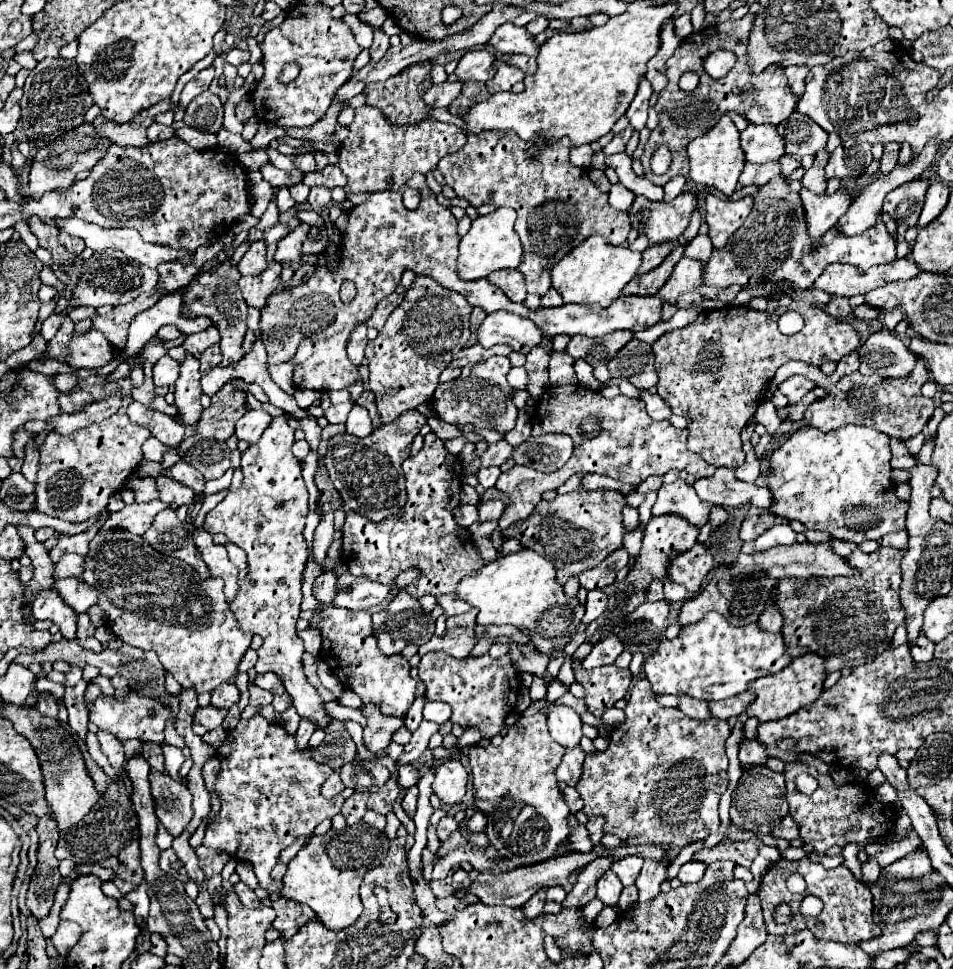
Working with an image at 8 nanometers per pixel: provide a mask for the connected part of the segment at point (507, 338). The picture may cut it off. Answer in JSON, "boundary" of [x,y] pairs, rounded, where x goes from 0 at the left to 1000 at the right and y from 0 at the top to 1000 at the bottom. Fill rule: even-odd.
{"boundary":[[[522,321],[513,323],[505,337],[501,340],[501,352],[513,360],[522,354],[530,354],[538,358],[540,362],[555,364],[561,356],[566,356],[570,350],[568,342],[557,333],[555,329],[549,329],[545,325],[532,323],[532,321]]]}

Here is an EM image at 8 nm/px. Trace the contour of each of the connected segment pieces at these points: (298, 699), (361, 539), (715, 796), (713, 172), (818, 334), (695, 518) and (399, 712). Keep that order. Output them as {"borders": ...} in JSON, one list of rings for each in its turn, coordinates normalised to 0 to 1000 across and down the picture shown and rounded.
{"borders":[[[[289,430],[274,453],[253,467],[253,503],[238,509],[238,513],[217,529],[213,546],[238,552],[242,560],[259,571],[261,591],[251,600],[251,612],[242,622],[242,631],[255,651],[276,657],[268,692],[291,695],[305,717],[312,736],[318,742],[331,744],[333,750],[341,750],[345,738],[341,736],[331,709],[324,707],[318,695],[318,662],[310,649],[316,633],[318,589],[324,577],[322,558],[318,554],[320,534],[324,529],[324,509],[316,492],[316,476],[305,467],[305,459],[307,443],[303,441],[301,430]]],[[[456,447],[446,449],[446,459],[444,463],[435,470],[429,472],[423,478],[423,488],[425,488],[425,498],[427,498],[427,517],[423,521],[423,529],[419,534],[408,534],[398,540],[375,531],[373,527],[366,527],[362,534],[362,542],[358,546],[360,550],[360,579],[366,583],[370,593],[381,593],[389,600],[410,604],[412,598],[427,585],[442,585],[444,593],[440,600],[427,606],[427,612],[433,616],[442,614],[454,614],[467,628],[467,635],[482,635],[490,633],[494,624],[480,614],[480,602],[494,589],[505,587],[509,579],[503,575],[492,546],[486,546],[477,540],[475,536],[475,525],[482,521],[482,505],[484,505],[484,492],[486,492],[486,482],[477,470],[473,470],[465,455]]],[[[672,701],[666,706],[656,730],[656,744],[641,754],[639,771],[635,775],[616,777],[612,798],[603,814],[614,829],[612,839],[616,843],[635,843],[635,860],[650,862],[654,870],[662,872],[694,870],[694,874],[700,874],[698,891],[683,891],[683,886],[677,886],[675,897],[668,903],[666,913],[671,917],[671,932],[675,932],[692,922],[692,913],[700,907],[700,895],[704,886],[708,886],[721,870],[736,868],[754,856],[754,822],[765,810],[761,765],[767,759],[767,752],[763,744],[757,742],[729,744],[721,742],[721,738],[717,738],[712,732],[694,730],[685,719],[683,706],[679,701]]],[[[759,119],[757,125],[746,135],[727,143],[721,150],[721,158],[723,158],[723,168],[725,168],[723,183],[729,189],[740,191],[740,193],[748,191],[754,197],[759,197],[761,201],[767,201],[771,197],[773,185],[775,185],[775,181],[780,176],[780,170],[782,170],[782,162],[780,162],[780,154],[775,150],[775,135],[765,121]]],[[[834,311],[832,319],[845,329],[845,337],[834,346],[822,346],[815,340],[824,317],[807,323],[765,315],[757,321],[738,321],[731,331],[717,340],[700,342],[685,354],[692,387],[689,406],[708,428],[717,428],[723,434],[721,463],[736,470],[742,478],[773,482],[782,476],[775,453],[778,443],[788,434],[794,418],[801,414],[801,399],[822,375],[836,370],[859,379],[861,368],[880,373],[906,356],[893,333],[878,331],[861,317]]],[[[710,494],[692,505],[689,517],[683,527],[685,531],[710,529],[719,534],[723,540],[736,544],[744,536],[744,525],[746,525],[746,519],[736,517],[725,501],[721,501],[717,494]]],[[[410,608],[402,622],[383,628],[383,631],[368,631],[360,626],[345,624],[339,633],[331,633],[326,637],[324,647],[337,649],[339,655],[339,680],[345,686],[345,690],[352,695],[352,699],[362,707],[362,711],[370,711],[381,725],[393,725],[400,730],[404,738],[423,740],[427,738],[431,725],[435,723],[435,709],[438,703],[429,697],[429,682],[423,676],[402,676],[396,668],[396,659],[391,657],[389,647],[389,633],[400,631],[408,624],[408,620],[417,614],[417,608]]]]}

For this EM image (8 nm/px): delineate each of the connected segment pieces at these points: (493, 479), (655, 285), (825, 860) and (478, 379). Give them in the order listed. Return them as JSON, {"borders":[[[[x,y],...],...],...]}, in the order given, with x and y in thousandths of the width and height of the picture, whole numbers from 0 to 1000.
{"borders":[[[[505,482],[503,488],[501,488],[503,498],[505,498],[505,503],[509,503],[509,505],[517,503],[517,501],[522,498],[522,492],[524,492],[524,490],[526,490],[526,484],[524,484],[524,482]]],[[[719,251],[719,253],[708,253],[706,255],[706,259],[704,259],[704,263],[700,263],[700,267],[696,267],[696,271],[692,273],[692,276],[687,276],[687,278],[683,278],[681,282],[677,282],[677,284],[668,284],[668,286],[664,286],[662,288],[662,292],[658,292],[658,296],[654,298],[654,304],[687,304],[696,294],[698,294],[698,290],[702,288],[702,284],[704,284],[704,280],[706,280],[706,276],[710,273],[710,269],[717,265],[717,261],[719,261],[719,255],[721,255],[723,251]]],[[[848,880],[847,885],[850,889],[863,891],[863,893],[867,897],[874,897],[880,893],[885,893],[885,891],[886,891],[886,885],[882,881],[876,882],[876,883],[864,882],[864,884],[859,884],[859,883],[855,882],[854,880]]],[[[513,368],[505,375],[492,375],[484,381],[484,387],[475,393],[461,395],[450,418],[456,428],[475,439],[498,439],[501,443],[519,443],[524,447],[534,447],[542,434],[542,420],[538,418],[538,401],[534,399],[530,387],[536,375],[532,368]]]]}

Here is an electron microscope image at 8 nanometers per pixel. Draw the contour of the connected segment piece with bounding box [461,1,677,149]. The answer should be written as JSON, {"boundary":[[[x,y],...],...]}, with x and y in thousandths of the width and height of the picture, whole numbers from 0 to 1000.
{"boundary":[[[662,1],[656,13],[641,18],[631,28],[616,28],[614,32],[605,34],[582,34],[568,46],[568,55],[563,57],[563,75],[551,77],[549,96],[519,96],[511,104],[505,104],[498,110],[494,110],[494,115],[490,115],[490,119],[484,121],[490,139],[534,133],[540,135],[553,148],[561,141],[568,141],[568,154],[582,148],[589,141],[597,141],[599,148],[608,152],[637,139],[643,133],[645,125],[658,115],[660,106],[664,104],[671,79],[679,73],[679,63],[692,51],[692,30],[702,18],[706,18],[708,9],[708,3],[687,5],[683,1]]]}

